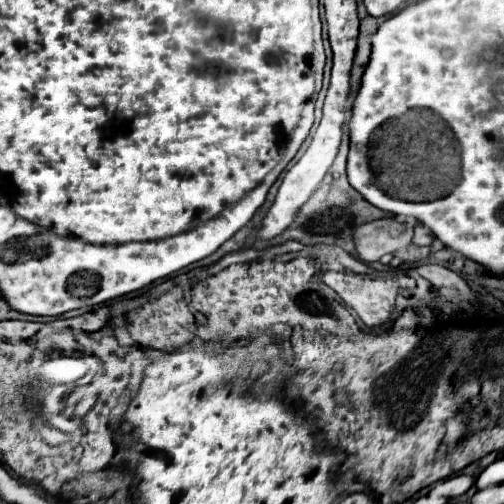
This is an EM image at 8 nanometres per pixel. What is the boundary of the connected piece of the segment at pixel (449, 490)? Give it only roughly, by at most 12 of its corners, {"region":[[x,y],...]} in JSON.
{"region":[[457,474],[433,484],[433,492],[457,498],[475,484],[473,476]]}

